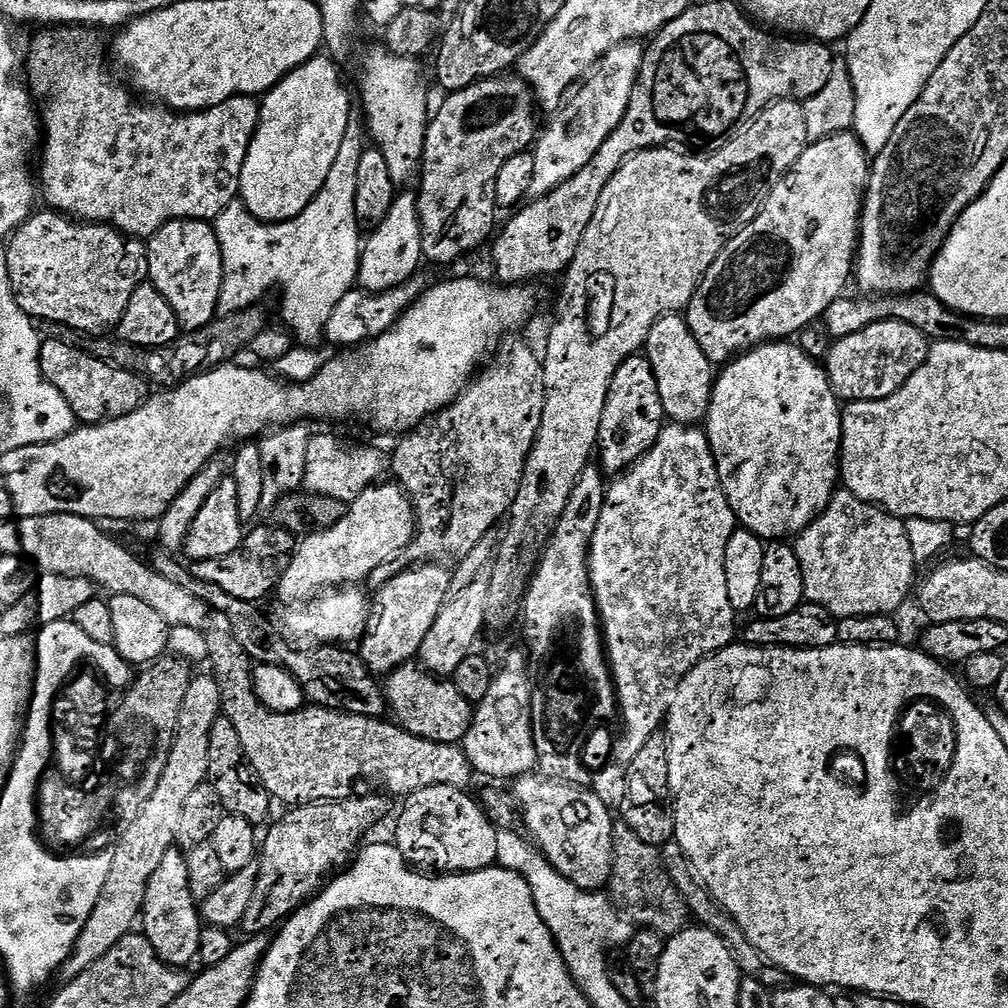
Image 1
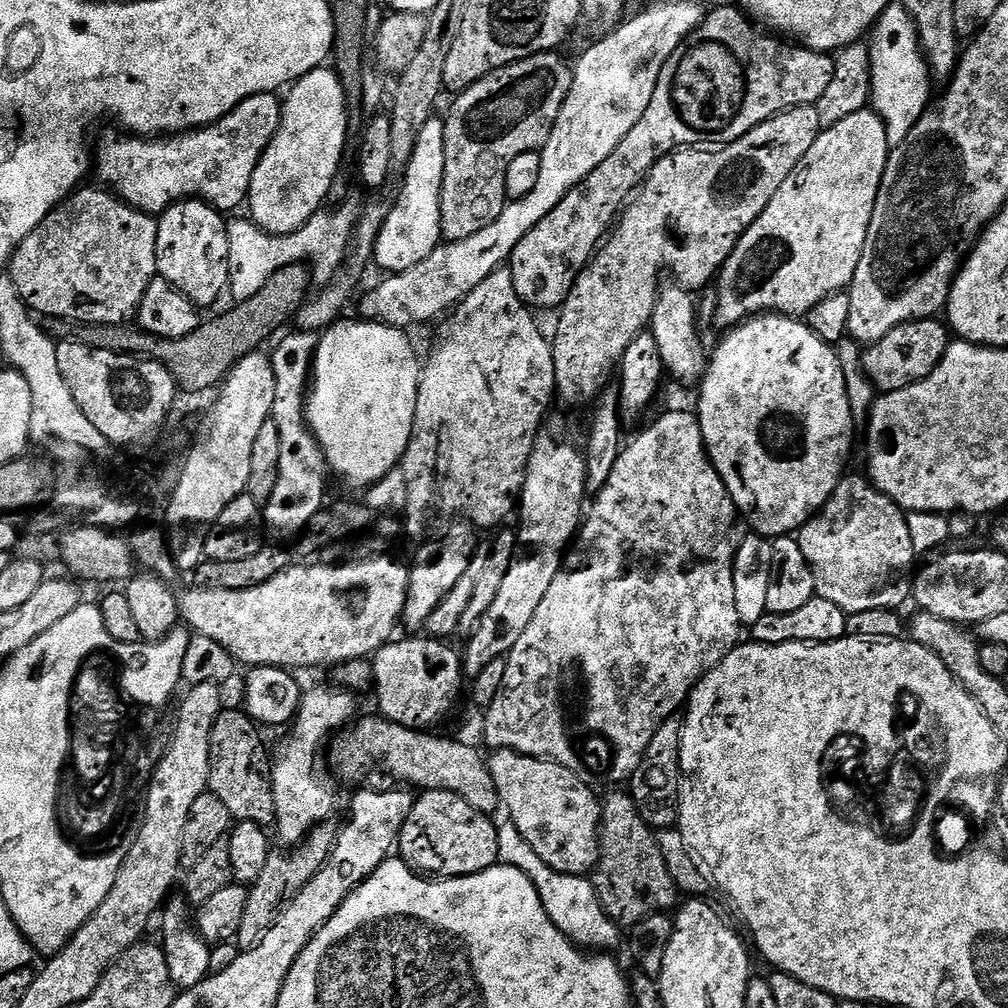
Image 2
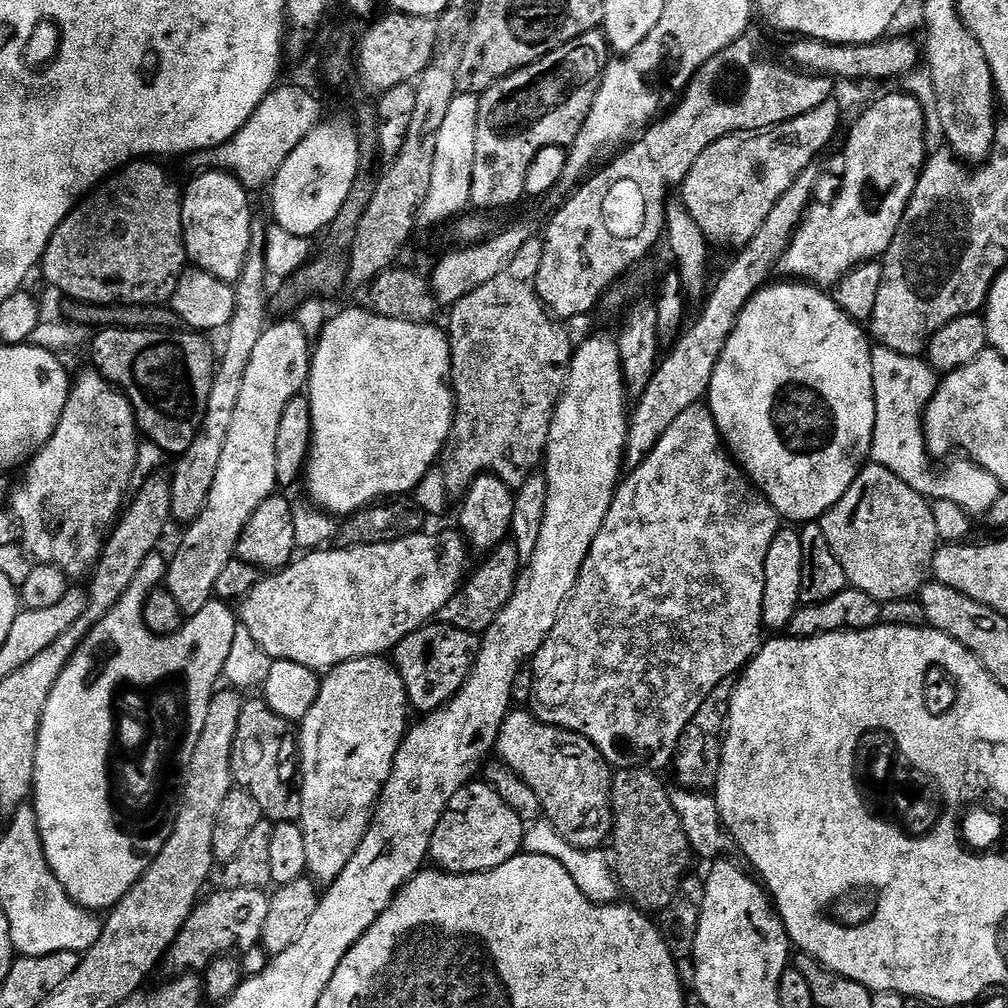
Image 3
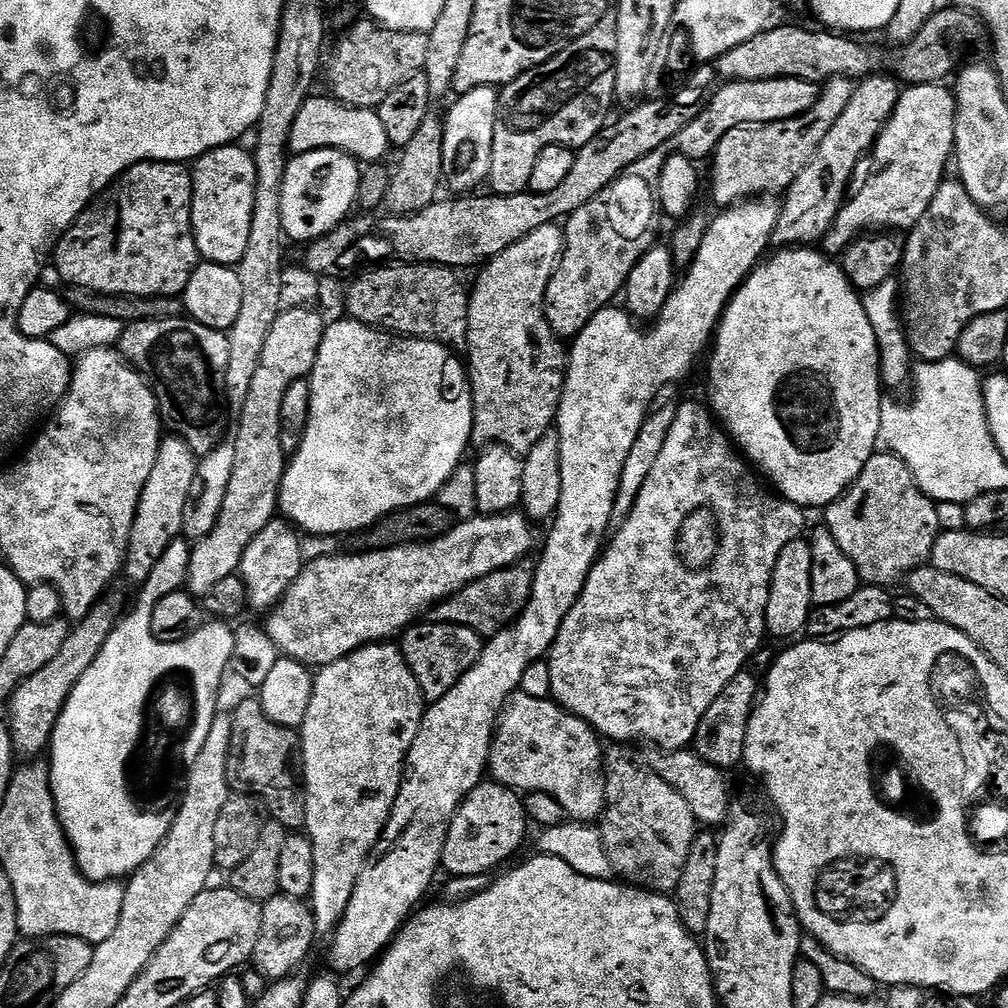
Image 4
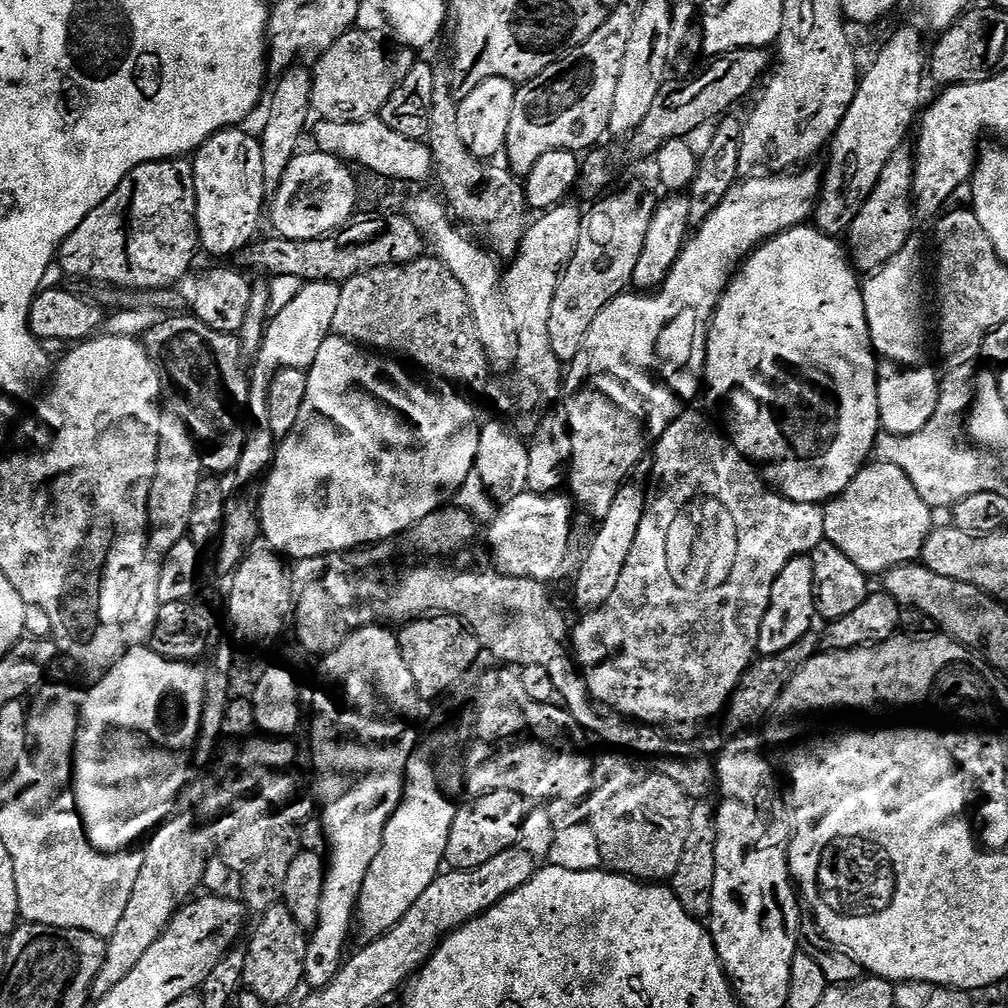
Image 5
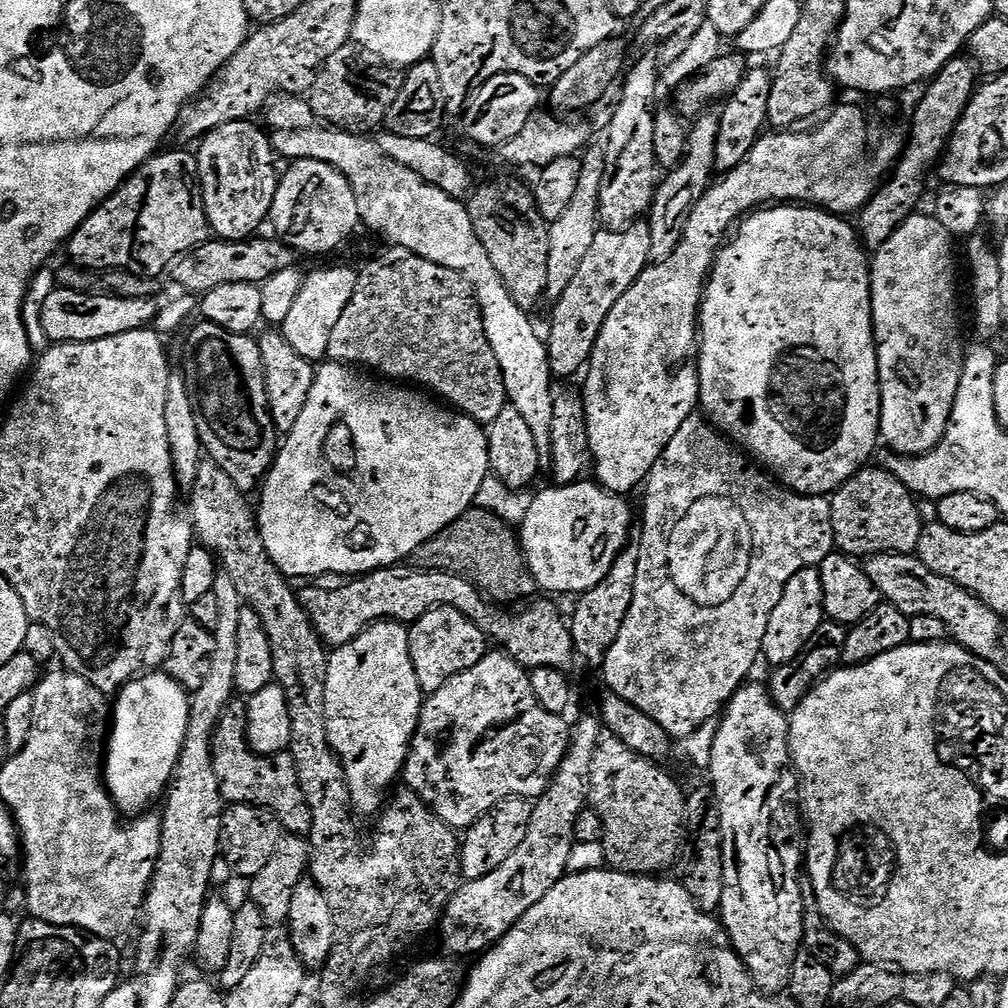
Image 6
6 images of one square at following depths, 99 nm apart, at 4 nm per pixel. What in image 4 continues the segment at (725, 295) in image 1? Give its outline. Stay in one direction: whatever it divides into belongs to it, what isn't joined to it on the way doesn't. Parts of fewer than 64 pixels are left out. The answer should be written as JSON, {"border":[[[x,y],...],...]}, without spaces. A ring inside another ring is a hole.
{"border":[[[938,82],[914,84],[901,91],[899,102],[877,140],[874,157],[876,156],[878,161],[884,162],[884,170],[878,171],[876,178],[866,179],[858,192],[851,193],[850,199],[837,214],[832,230],[824,236],[822,241],[823,251],[827,255],[841,255],[857,236],[867,233],[869,230],[911,231],[911,228],[921,220],[923,214],[926,214],[932,200],[924,200],[924,188],[920,188],[920,180],[916,180],[916,164],[920,164],[920,160],[924,160],[924,168],[928,168],[928,160],[932,160],[932,152],[936,152],[936,144],[940,144],[940,140],[944,140],[944,144],[948,144],[949,150],[955,151],[953,142],[954,122],[956,121],[955,93],[949,87],[947,89],[944,86],[946,85]],[[908,188],[916,188],[916,196],[920,196],[920,200],[924,200],[924,204],[916,204],[916,200],[912,200],[912,192],[908,192]]]}

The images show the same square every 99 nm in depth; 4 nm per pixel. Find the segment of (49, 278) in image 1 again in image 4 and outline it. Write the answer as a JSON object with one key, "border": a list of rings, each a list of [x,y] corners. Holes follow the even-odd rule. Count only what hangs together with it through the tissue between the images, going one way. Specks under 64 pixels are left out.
{"border":[[[143,160],[141,164],[127,168],[112,184],[100,193],[88,209],[82,213],[76,223],[56,241],[54,249],[54,260],[56,256],[56,268],[60,276],[68,284],[77,284],[80,288],[89,288],[92,292],[105,292],[108,298],[115,297],[179,297],[188,289],[188,283],[196,270],[198,253],[196,250],[196,239],[192,233],[192,173],[183,163],[170,160]]]}

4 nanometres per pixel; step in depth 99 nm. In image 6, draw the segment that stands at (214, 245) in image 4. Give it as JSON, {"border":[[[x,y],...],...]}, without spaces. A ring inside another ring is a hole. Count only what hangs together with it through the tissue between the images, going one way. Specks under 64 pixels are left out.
{"border":[[[247,120],[230,122],[226,126],[218,126],[199,141],[198,159],[200,162],[200,189],[204,199],[204,209],[208,226],[213,237],[221,240],[247,240],[259,233],[260,228],[269,219],[276,185],[278,157],[272,150],[269,133],[263,127],[255,128],[255,123]]]}

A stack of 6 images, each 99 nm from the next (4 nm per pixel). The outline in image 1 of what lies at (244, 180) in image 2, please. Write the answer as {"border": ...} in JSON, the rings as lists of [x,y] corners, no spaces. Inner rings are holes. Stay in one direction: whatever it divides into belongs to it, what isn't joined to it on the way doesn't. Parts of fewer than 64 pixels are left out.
{"border":[[[64,30],[61,36],[44,36],[36,45],[32,48],[32,57],[28,60],[28,68],[32,71],[32,84],[30,83],[30,88],[37,97],[45,96],[44,100],[44,112],[42,108],[42,148],[44,144],[44,153],[40,156],[40,172],[38,168],[38,188],[42,193],[42,200],[45,200],[47,207],[49,209],[55,210],[69,218],[75,218],[80,222],[91,222],[93,224],[111,224],[113,228],[119,228],[125,236],[129,238],[150,238],[155,234],[158,229],[164,227],[165,224],[169,224],[172,220],[207,220],[209,222],[215,221],[218,214],[222,214],[222,210],[226,210],[226,206],[230,206],[239,197],[240,194],[240,175],[242,174],[242,162],[246,160],[246,154],[248,153],[248,147],[252,141],[252,136],[256,132],[256,127],[260,121],[260,105],[258,103],[257,97],[255,96],[235,96],[230,98],[226,102],[222,102],[218,106],[213,108],[203,108],[200,112],[178,112],[167,106],[161,106],[156,102],[145,102],[143,99],[135,100],[134,97],[128,93],[128,88],[111,72],[110,69],[104,65],[104,52],[100,49],[100,44],[95,40],[93,33],[88,30]]]}

